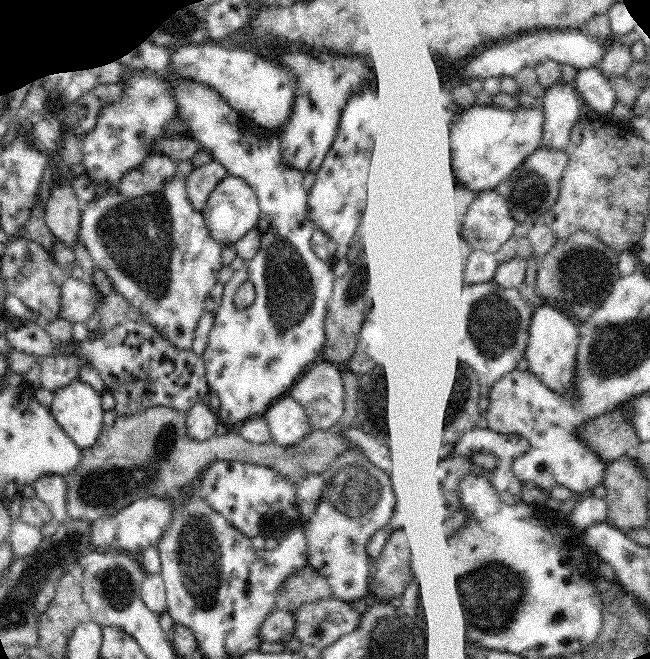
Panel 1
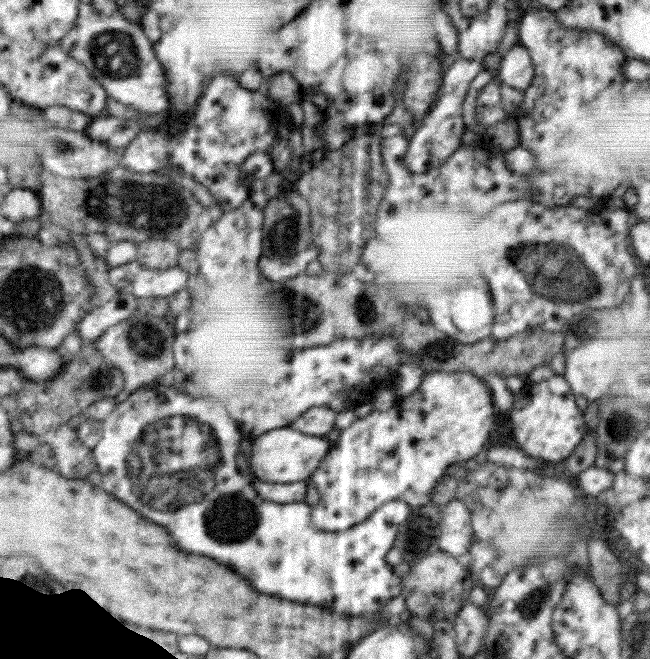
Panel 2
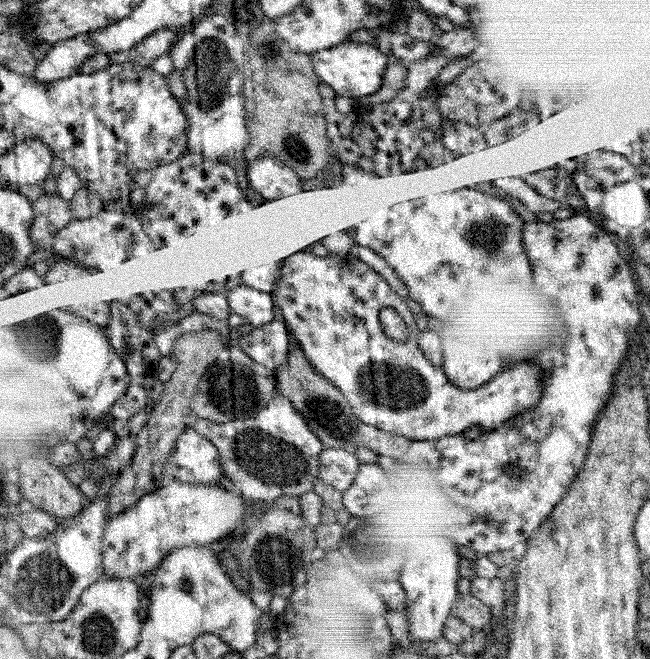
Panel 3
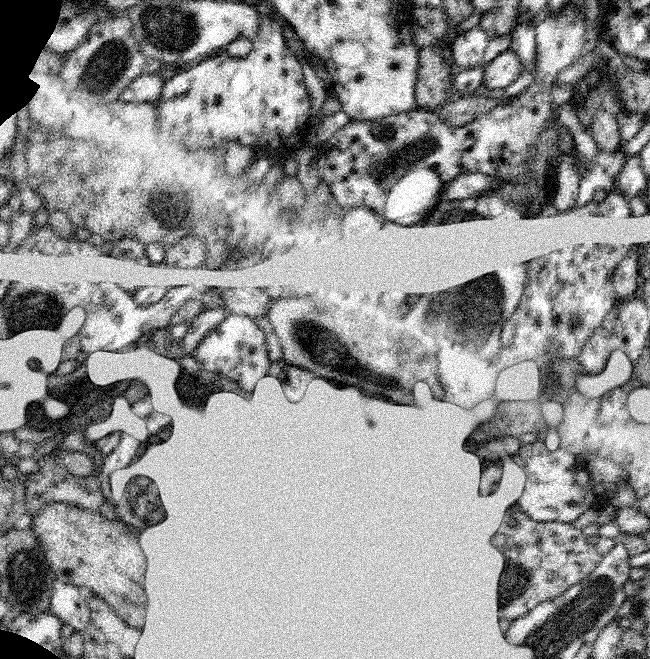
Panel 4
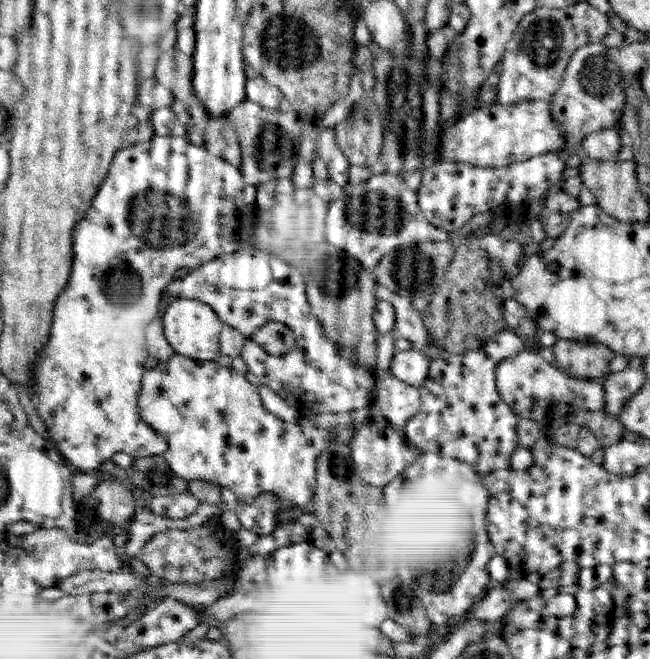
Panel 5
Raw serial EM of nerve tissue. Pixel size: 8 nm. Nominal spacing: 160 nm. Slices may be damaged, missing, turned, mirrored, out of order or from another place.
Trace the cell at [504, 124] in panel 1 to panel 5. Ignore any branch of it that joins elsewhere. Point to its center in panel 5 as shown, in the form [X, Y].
[219, 81]

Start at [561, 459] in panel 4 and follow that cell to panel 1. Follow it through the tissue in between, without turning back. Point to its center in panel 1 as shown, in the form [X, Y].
[78, 410]

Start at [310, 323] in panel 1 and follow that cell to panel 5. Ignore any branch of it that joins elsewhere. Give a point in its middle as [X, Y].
[248, 289]

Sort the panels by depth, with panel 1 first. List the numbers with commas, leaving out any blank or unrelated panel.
1, 3, 5, 2, 4

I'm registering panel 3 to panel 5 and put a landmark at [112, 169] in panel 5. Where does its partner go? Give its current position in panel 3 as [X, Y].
[539, 524]

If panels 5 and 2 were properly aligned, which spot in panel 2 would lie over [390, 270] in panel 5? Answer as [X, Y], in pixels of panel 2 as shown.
[284, 252]

